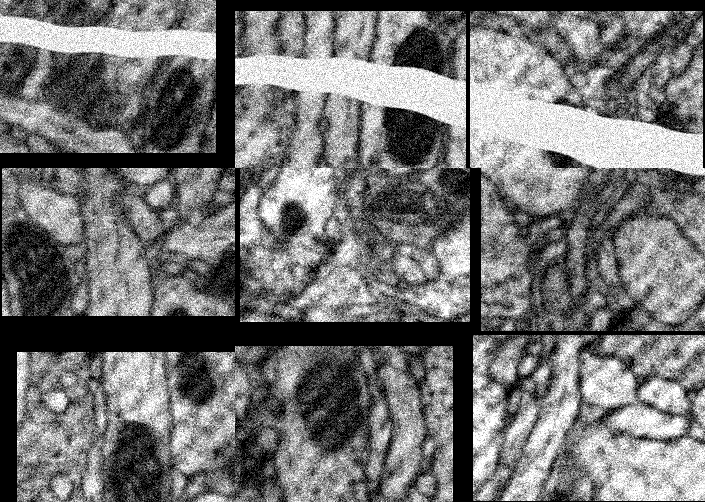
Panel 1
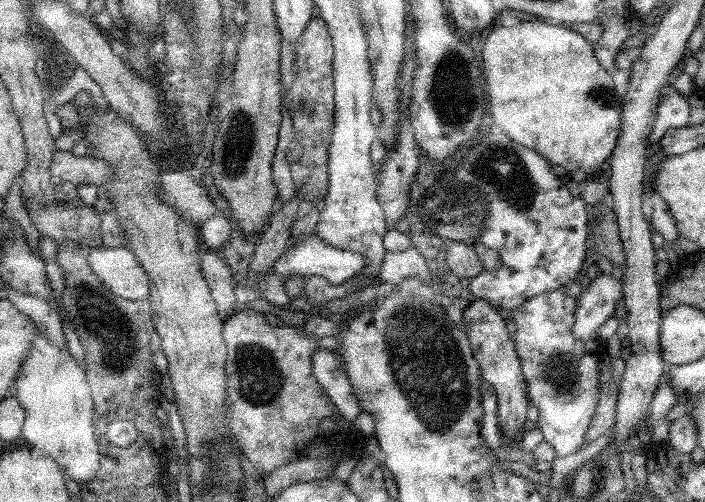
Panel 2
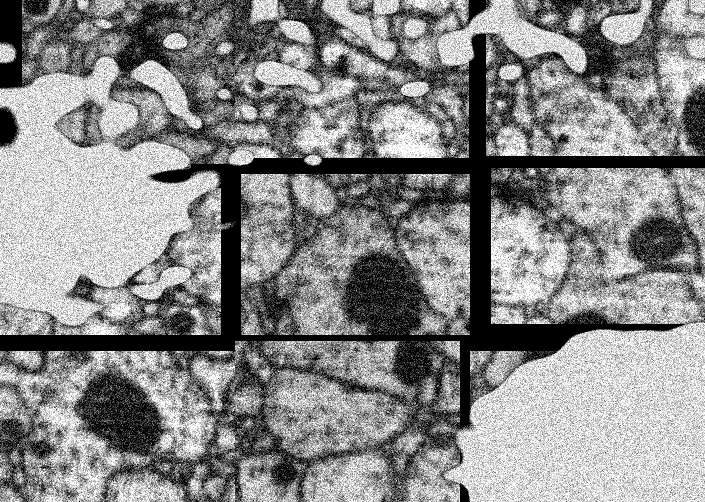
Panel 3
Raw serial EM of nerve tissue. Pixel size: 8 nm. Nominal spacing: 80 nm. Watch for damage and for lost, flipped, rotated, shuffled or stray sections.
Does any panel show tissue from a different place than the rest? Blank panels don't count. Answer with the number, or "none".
3

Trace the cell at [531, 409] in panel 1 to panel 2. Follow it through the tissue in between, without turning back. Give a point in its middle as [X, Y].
[604, 416]

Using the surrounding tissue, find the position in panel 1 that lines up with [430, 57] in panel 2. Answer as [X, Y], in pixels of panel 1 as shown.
[397, 44]

